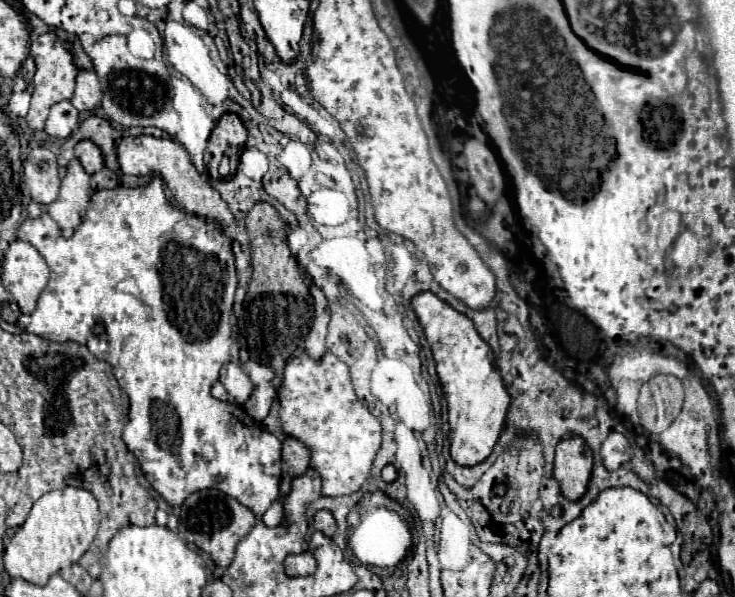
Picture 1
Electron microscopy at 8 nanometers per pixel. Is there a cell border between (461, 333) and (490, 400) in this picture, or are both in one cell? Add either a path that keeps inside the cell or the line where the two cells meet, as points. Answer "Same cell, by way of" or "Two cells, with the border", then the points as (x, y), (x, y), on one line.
Same cell, by way of (476, 367), (483, 396)

